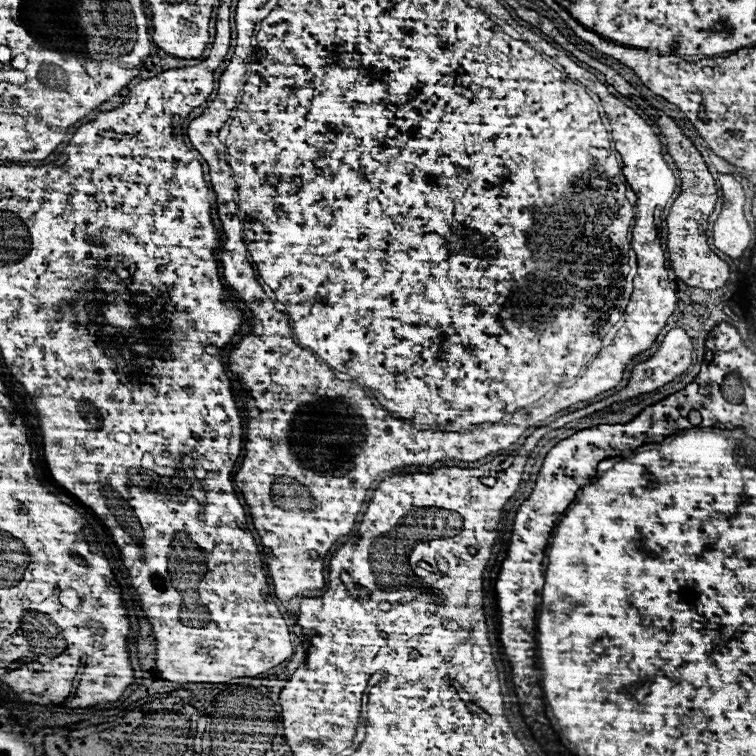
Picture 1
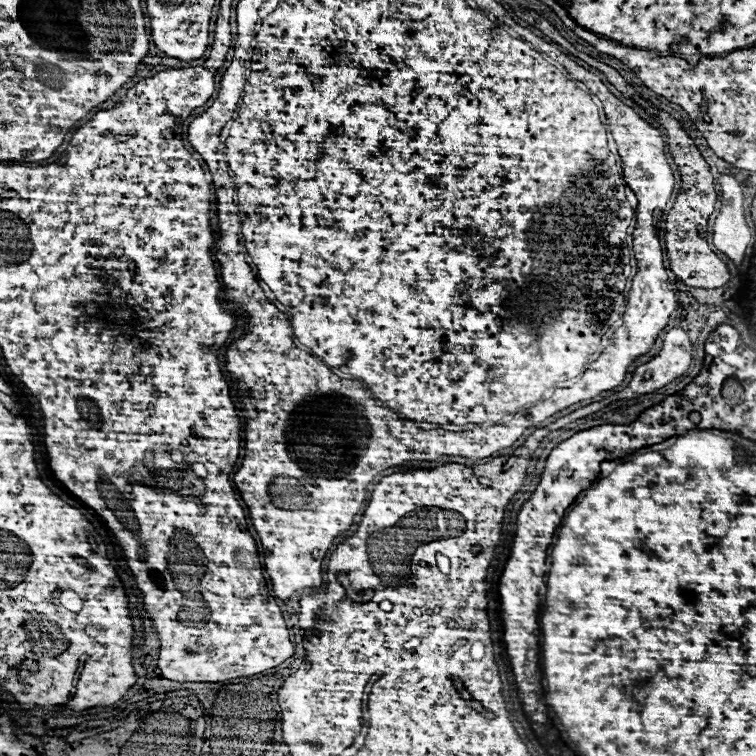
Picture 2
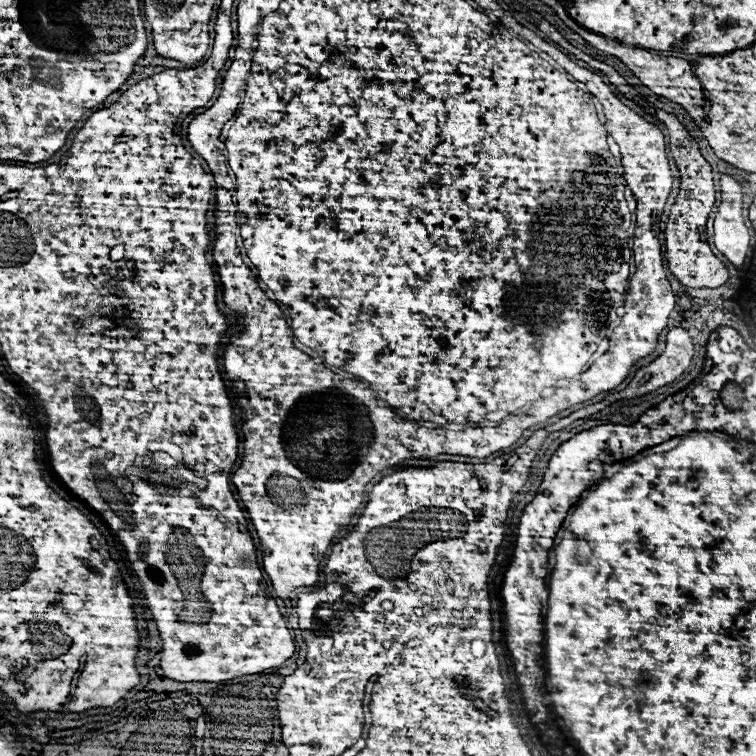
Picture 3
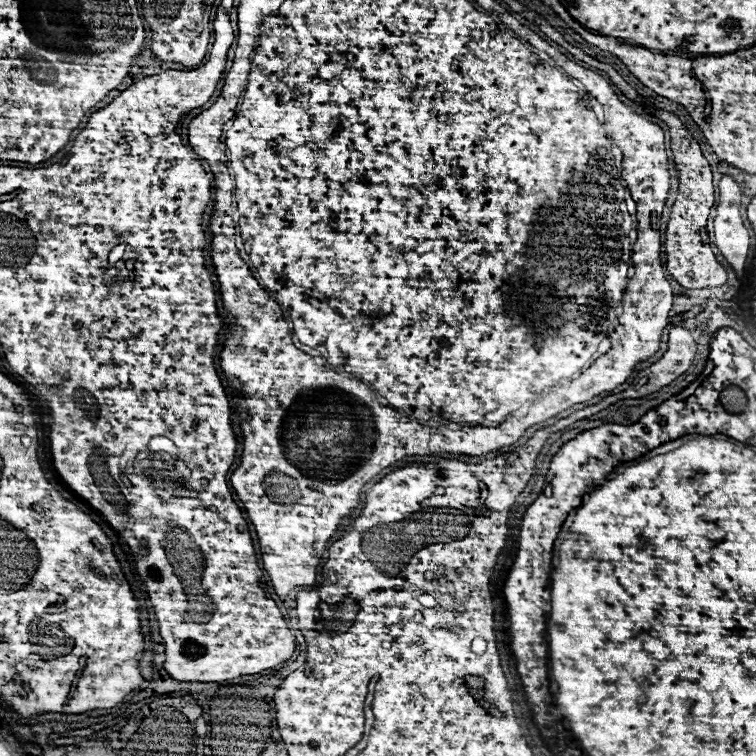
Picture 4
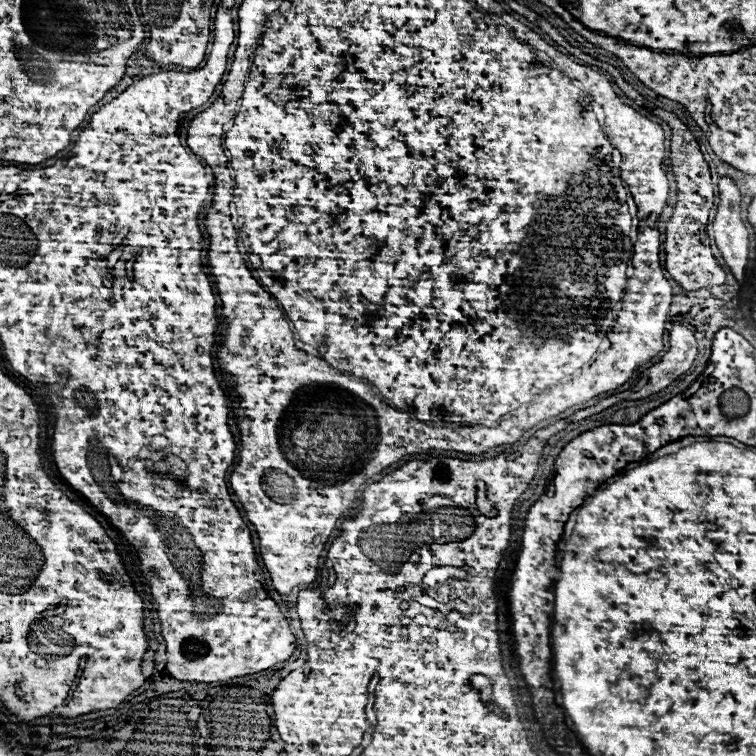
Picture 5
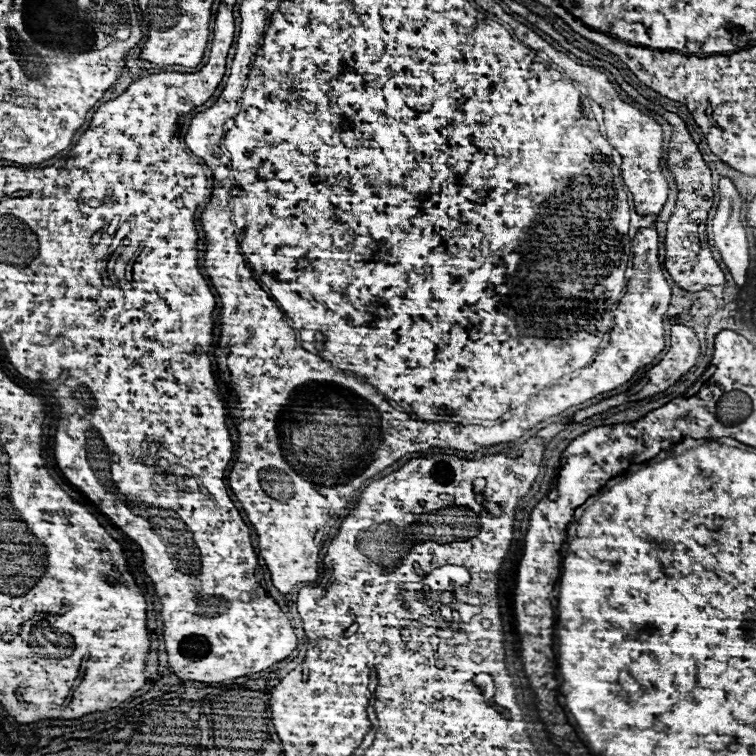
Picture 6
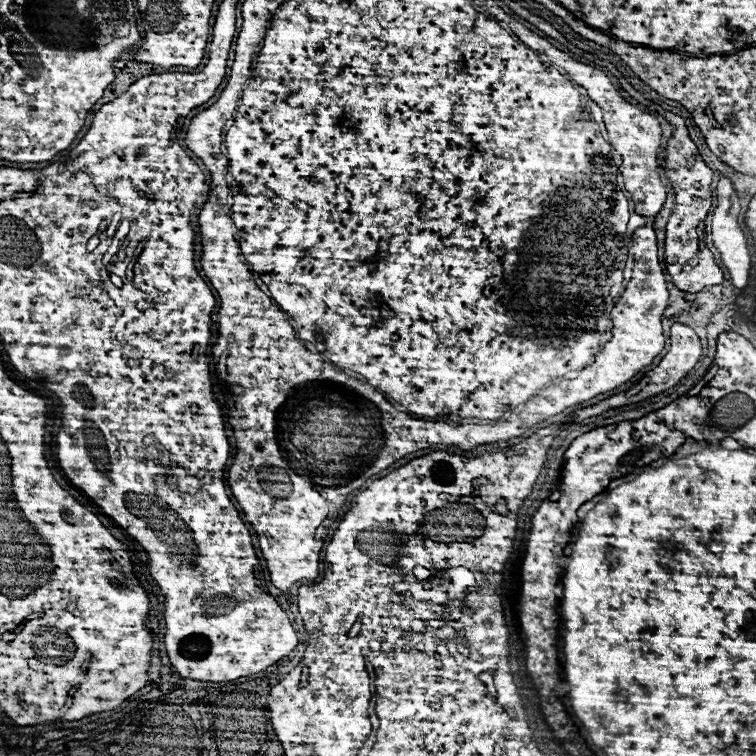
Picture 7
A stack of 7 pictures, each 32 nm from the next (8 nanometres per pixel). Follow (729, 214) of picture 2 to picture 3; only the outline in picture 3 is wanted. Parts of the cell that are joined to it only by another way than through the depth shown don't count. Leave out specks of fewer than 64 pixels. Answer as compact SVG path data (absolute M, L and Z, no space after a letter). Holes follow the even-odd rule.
M722 176L715 191L720 199L714 218L714 244L740 270L750 244L750 232L742 218L742 190L732 176Z

